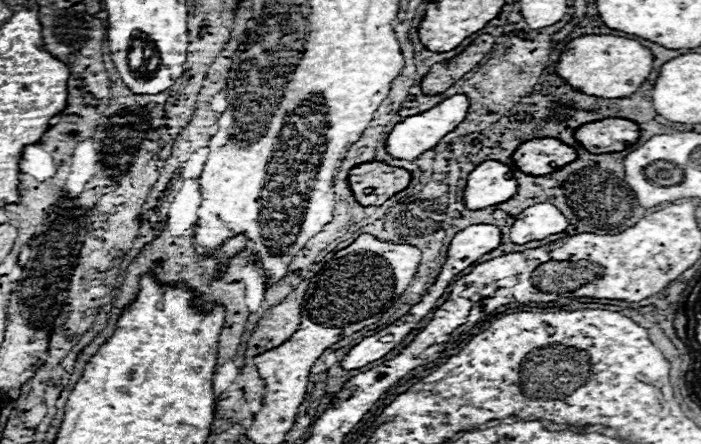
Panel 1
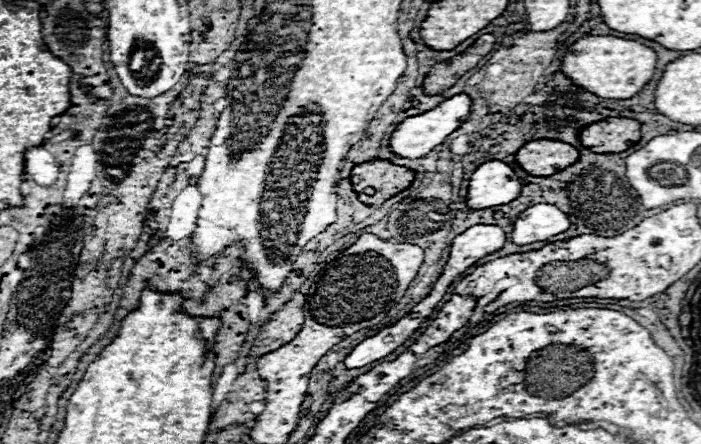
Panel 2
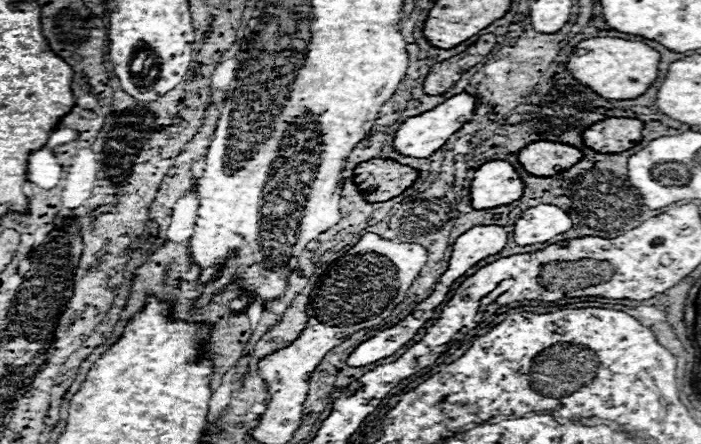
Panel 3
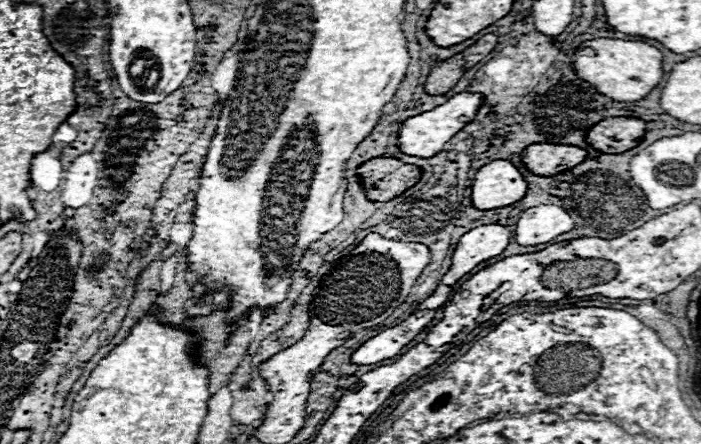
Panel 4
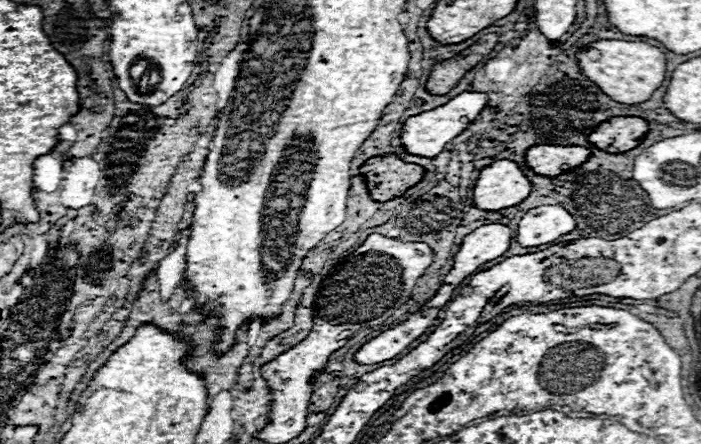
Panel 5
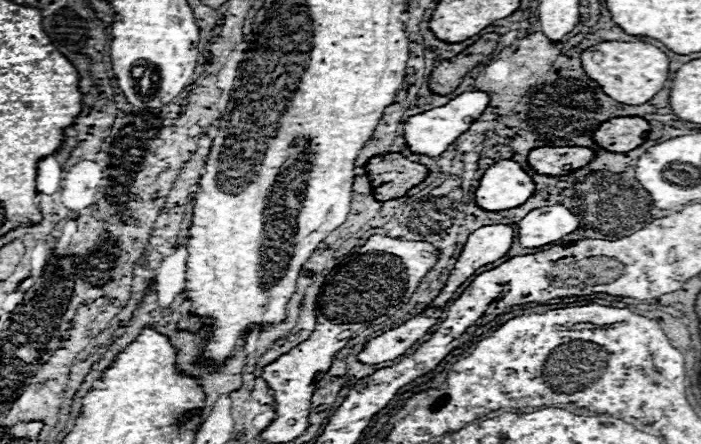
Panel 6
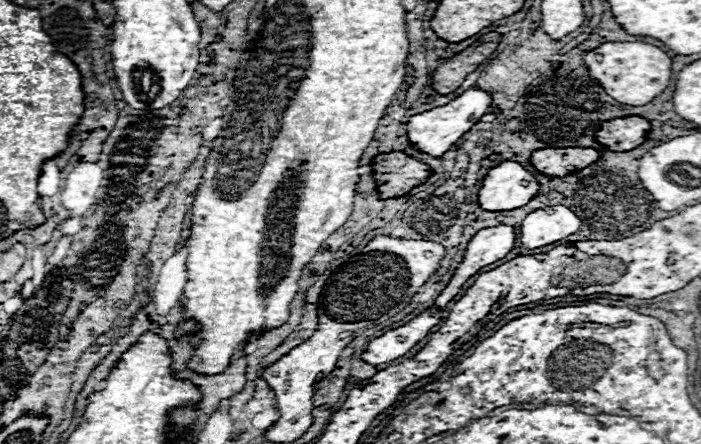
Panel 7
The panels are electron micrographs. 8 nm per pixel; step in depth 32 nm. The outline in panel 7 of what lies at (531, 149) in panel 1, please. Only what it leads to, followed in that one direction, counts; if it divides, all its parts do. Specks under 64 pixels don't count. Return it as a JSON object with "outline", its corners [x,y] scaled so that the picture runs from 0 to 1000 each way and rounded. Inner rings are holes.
{"outline":[[[767,333],[756,351],[756,369],[779,396],[805,396],[842,374],[853,351],[856,342],[847,333]]]}

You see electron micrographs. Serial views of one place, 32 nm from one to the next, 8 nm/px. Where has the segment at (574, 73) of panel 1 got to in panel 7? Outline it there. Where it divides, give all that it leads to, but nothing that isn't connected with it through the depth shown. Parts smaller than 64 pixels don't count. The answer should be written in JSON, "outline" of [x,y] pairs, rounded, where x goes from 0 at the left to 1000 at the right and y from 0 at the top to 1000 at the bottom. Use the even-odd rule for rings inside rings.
{"outline":[[[862,95],[853,108],[836,117],[833,144],[842,171],[862,194],[864,212],[876,225],[899,239],[919,239],[933,225],[956,185],[959,135],[942,108],[919,95]]]}

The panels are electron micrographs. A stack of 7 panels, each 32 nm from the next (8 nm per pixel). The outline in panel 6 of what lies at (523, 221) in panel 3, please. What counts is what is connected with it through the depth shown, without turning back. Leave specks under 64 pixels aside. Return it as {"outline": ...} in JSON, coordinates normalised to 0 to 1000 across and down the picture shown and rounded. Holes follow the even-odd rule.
{"outline":[[[773,464],[756,473],[739,505],[739,545],[748,559],[787,550],[807,527],[825,518],[825,491],[805,464]]]}

